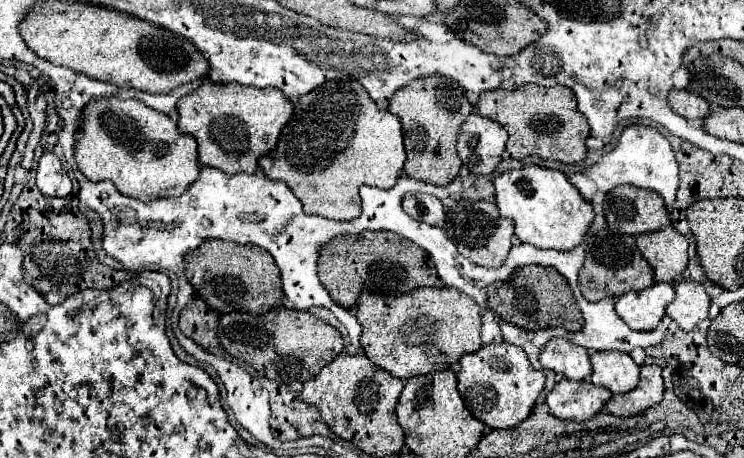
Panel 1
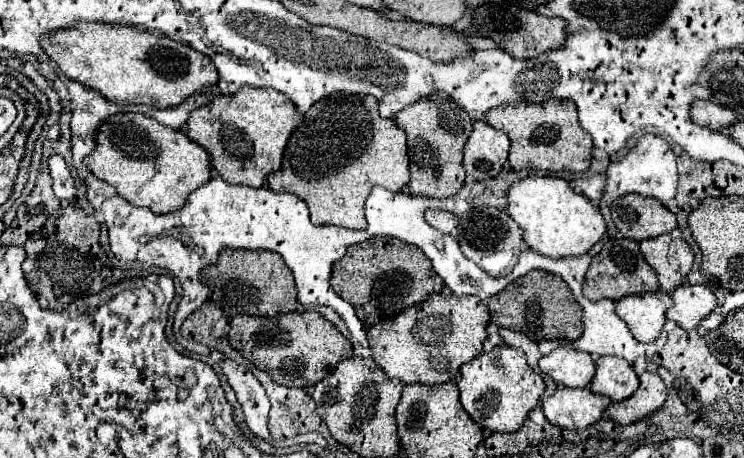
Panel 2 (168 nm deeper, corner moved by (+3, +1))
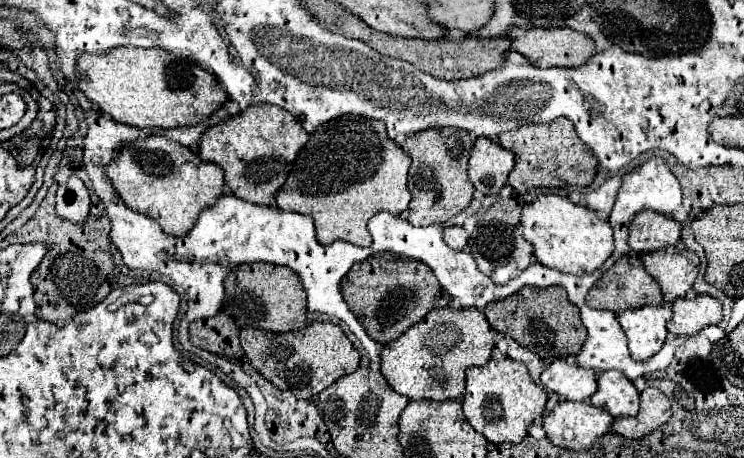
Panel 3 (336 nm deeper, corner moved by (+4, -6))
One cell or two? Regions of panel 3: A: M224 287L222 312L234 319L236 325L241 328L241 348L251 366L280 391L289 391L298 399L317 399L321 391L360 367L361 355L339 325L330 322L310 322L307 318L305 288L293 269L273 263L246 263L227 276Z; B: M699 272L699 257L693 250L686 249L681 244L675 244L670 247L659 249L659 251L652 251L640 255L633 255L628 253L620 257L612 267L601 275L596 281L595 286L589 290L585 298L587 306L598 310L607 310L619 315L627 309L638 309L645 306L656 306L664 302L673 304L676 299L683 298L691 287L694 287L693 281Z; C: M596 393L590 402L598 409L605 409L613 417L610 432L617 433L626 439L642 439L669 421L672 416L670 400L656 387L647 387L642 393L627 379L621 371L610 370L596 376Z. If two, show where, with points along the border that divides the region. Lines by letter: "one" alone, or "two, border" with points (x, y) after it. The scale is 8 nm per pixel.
A: two, border (310, 322), (304, 329), (288, 330), (286, 332), (274, 332), (252, 326), (241, 329)
B: two, border (639, 255), (644, 269), (657, 283), (662, 292), (664, 301)
C: two, border (640, 394), (639, 408), (636, 414), (614, 418)

